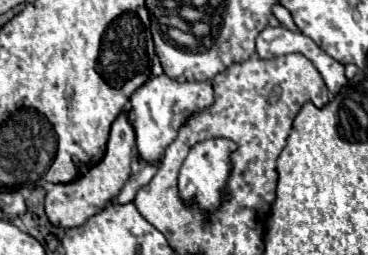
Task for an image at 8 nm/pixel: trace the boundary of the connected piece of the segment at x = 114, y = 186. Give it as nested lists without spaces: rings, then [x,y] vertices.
[[[120,115],[114,123],[112,123],[112,131],[110,131],[110,139],[108,139],[108,149],[106,155],[102,157],[100,163],[96,163],[94,167],[90,167],[90,171],[82,177],[78,177],[72,183],[66,185],[52,185],[48,195],[46,195],[46,217],[52,225],[56,227],[80,227],[84,225],[92,215],[100,213],[106,205],[110,205],[120,189],[124,187],[124,183],[130,177],[130,161],[132,161],[132,147],[134,147],[134,129],[130,127],[126,115]]]

